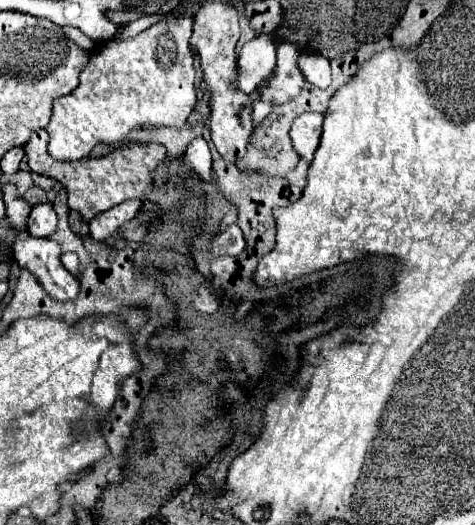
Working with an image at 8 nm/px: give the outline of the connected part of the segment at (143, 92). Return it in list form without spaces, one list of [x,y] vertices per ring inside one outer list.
[[[181,16],[181,18],[169,18],[163,20],[135,38],[127,38],[125,42],[109,40],[101,42],[93,48],[91,58],[87,66],[81,72],[79,86],[53,102],[53,118],[47,126],[47,132],[51,136],[49,140],[49,154],[51,158],[59,162],[73,162],[83,160],[91,156],[93,148],[97,144],[105,146],[121,146],[131,142],[131,132],[153,126],[165,126],[173,130],[181,130],[187,124],[187,118],[195,110],[197,104],[197,92],[195,92],[195,54],[191,50],[191,26],[193,18]]]

